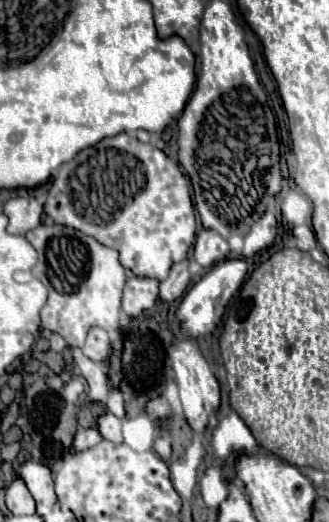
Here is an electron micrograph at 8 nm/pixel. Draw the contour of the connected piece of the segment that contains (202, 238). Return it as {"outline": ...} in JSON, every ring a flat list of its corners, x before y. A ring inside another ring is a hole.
{"outline":[[201,231,197,235,195,249,193,249,193,261,195,263,209,269,215,263,223,261,227,255,229,255,229,245,221,235,217,235,213,231]]}

